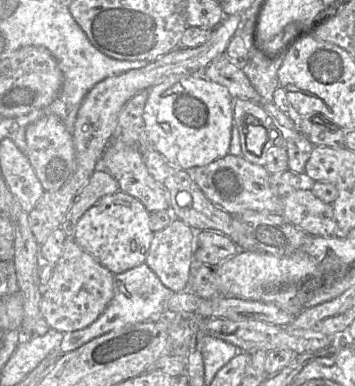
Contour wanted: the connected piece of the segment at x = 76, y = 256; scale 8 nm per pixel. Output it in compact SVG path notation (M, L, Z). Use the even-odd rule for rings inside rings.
M73 238L64 242L63 252L42 294L40 312L51 329L62 333L83 329L105 311L114 296L114 274L85 252Z

